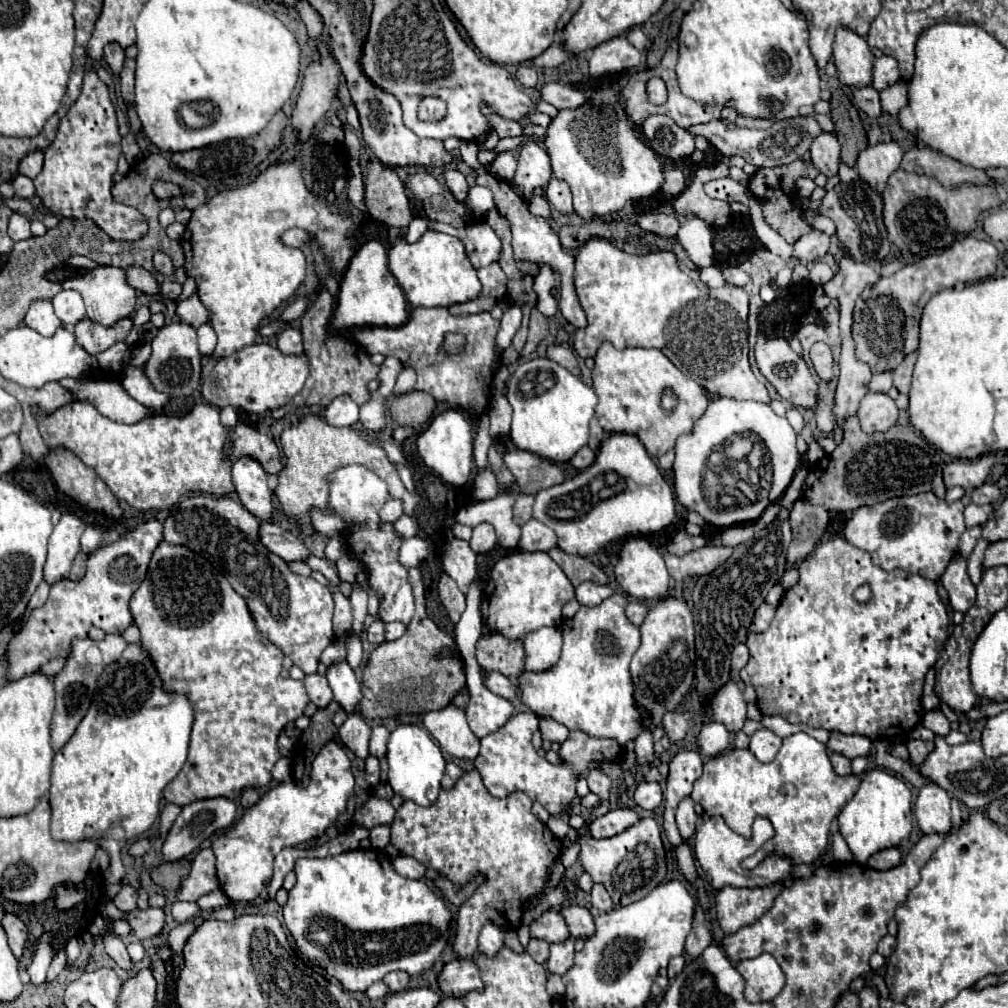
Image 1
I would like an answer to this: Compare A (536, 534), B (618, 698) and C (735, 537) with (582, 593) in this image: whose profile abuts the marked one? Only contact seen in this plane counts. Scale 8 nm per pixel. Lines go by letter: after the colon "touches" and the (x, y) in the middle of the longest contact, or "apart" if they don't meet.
A: apart
B: touches (601, 602)
C: apart

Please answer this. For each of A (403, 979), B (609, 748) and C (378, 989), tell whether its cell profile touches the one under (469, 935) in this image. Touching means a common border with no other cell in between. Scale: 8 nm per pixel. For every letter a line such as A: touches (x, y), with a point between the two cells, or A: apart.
A: apart
B: touches (497, 796)
C: apart

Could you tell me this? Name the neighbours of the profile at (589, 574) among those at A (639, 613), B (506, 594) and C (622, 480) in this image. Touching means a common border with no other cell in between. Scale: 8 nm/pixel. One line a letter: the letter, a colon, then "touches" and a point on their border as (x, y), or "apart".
A: apart
B: touches (561, 568)
C: touches (571, 553)

